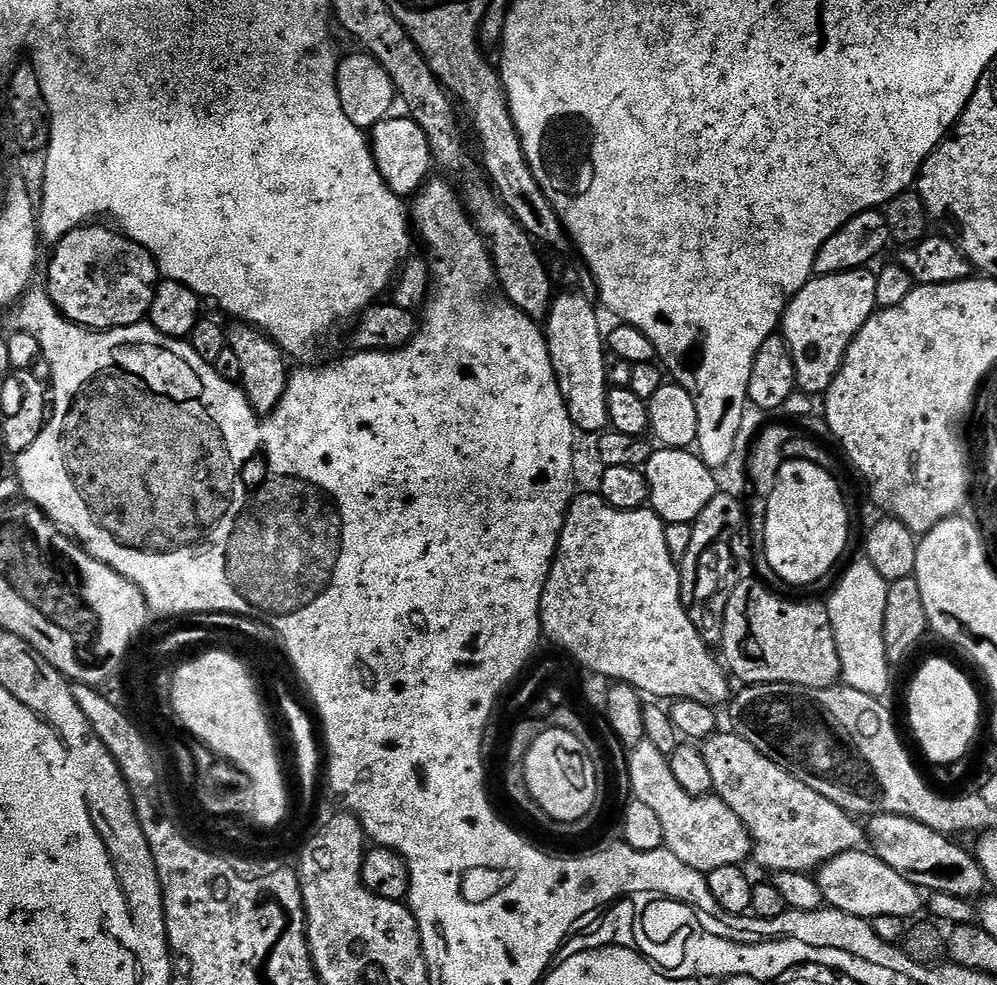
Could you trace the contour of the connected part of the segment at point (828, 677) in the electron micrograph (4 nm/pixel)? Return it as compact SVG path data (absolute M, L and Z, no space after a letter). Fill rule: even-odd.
M741 579L730 594L722 630L722 660L727 671L745 685L793 684L807 688L830 688L841 679L838 646L823 603L795 604L783 600L759 579Z

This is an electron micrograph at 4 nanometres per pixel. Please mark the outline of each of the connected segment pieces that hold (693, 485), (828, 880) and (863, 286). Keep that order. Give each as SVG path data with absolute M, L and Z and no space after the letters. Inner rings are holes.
M661 447L653 451L642 471L648 477L650 507L665 524L691 524L698 518L698 514L702 514L702 510L706 510L710 498L717 494L713 469L706 467L704 461L692 450Z
M857 850L838 854L820 865L815 878L824 895L825 905L835 908L837 912L845 912L848 916L857 916L871 922L874 917L882 914L905 918L921 915L921 889L915 888L906 878L902 878L898 870L886 866L886 862L879 860L871 851Z
M868 268L816 276L798 290L784 311L782 335L792 351L799 391L809 394L828 391L852 340L875 311L876 272Z

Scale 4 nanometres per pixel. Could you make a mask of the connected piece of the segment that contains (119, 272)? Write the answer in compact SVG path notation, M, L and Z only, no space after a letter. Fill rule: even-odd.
M81 226L51 249L46 291L56 309L81 328L129 328L147 317L158 283L156 259L119 231Z

